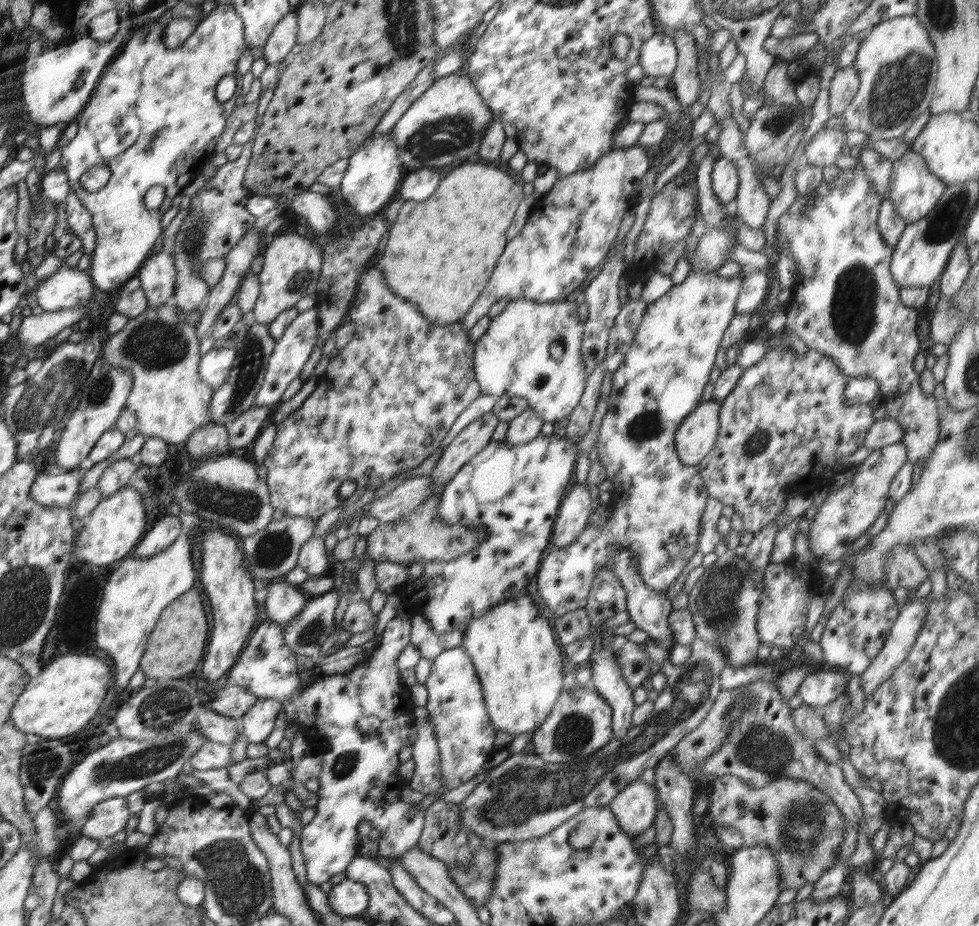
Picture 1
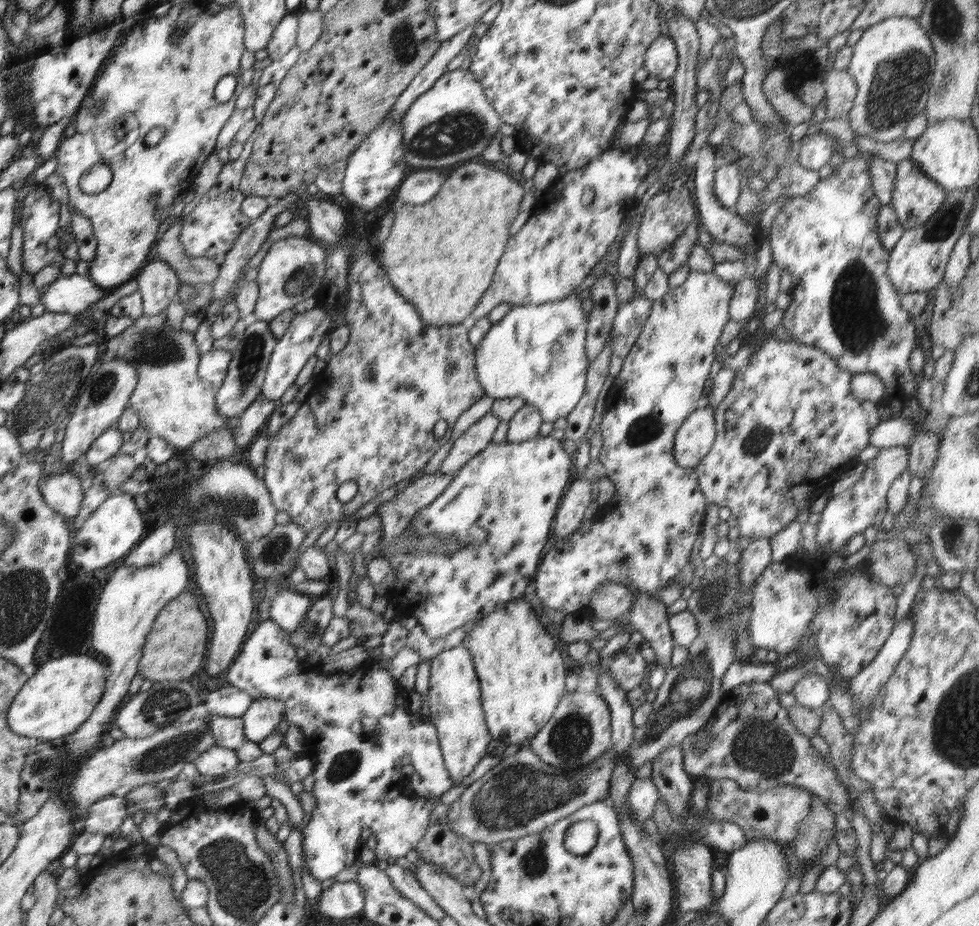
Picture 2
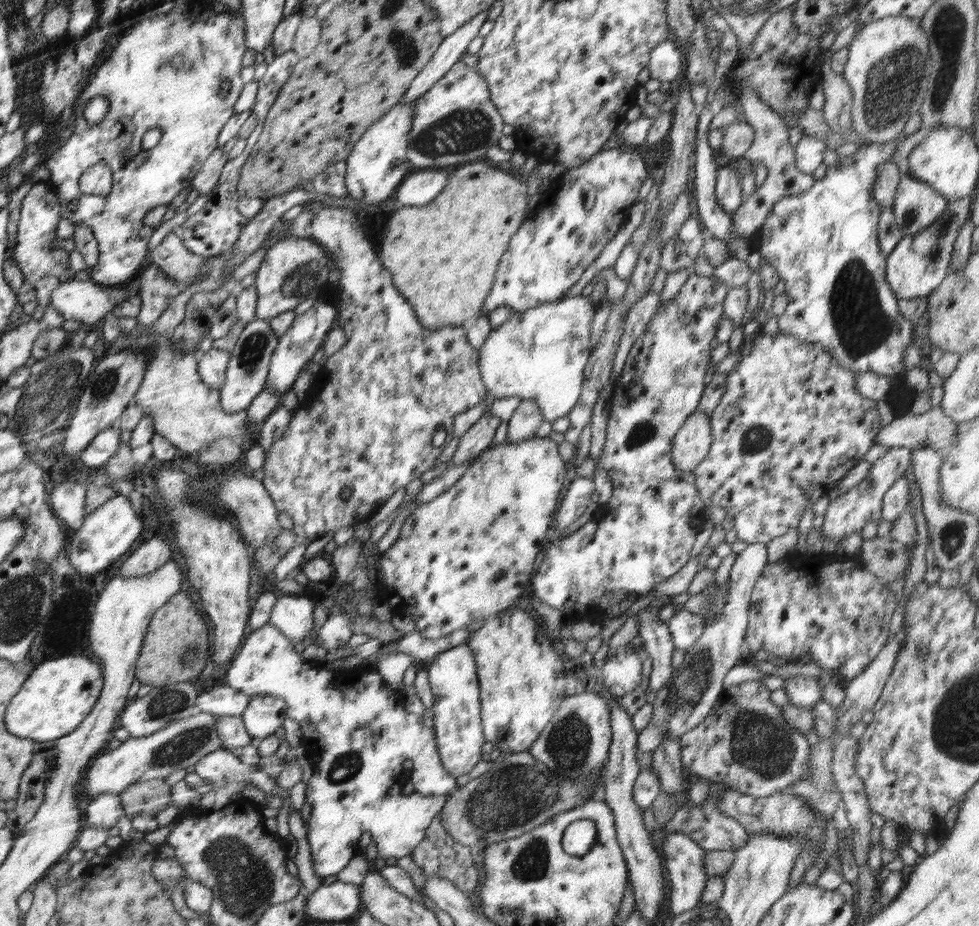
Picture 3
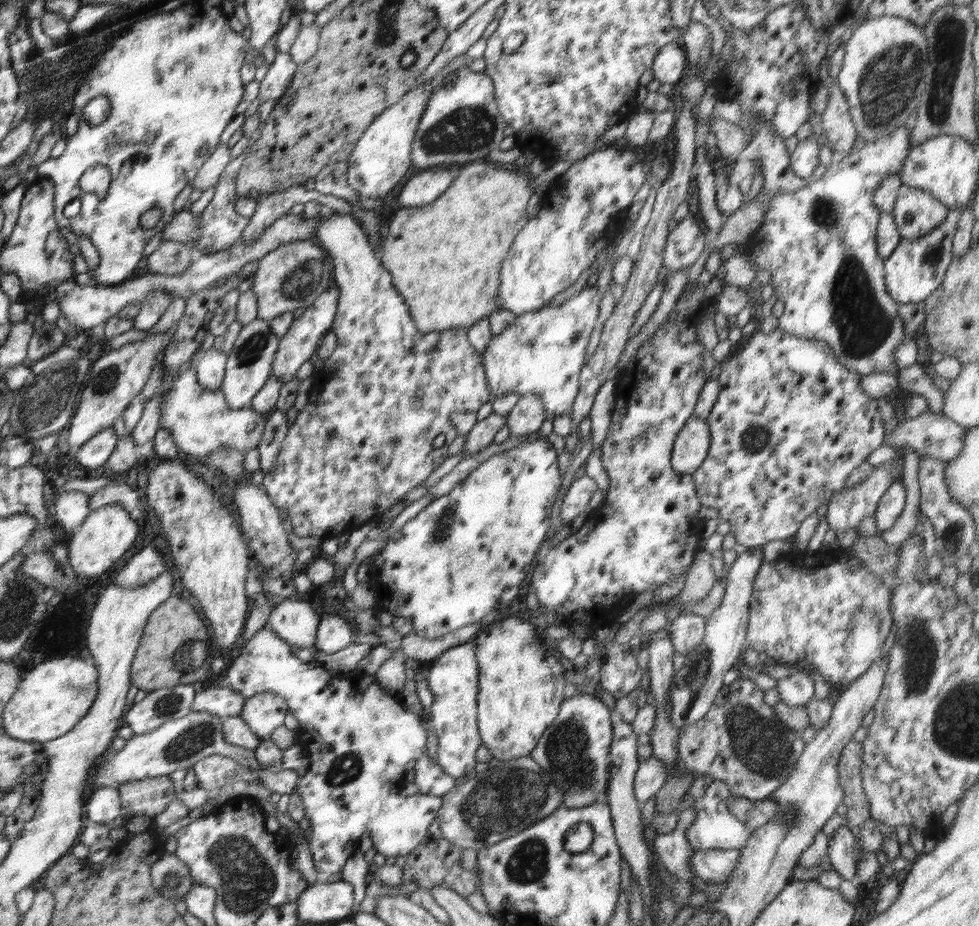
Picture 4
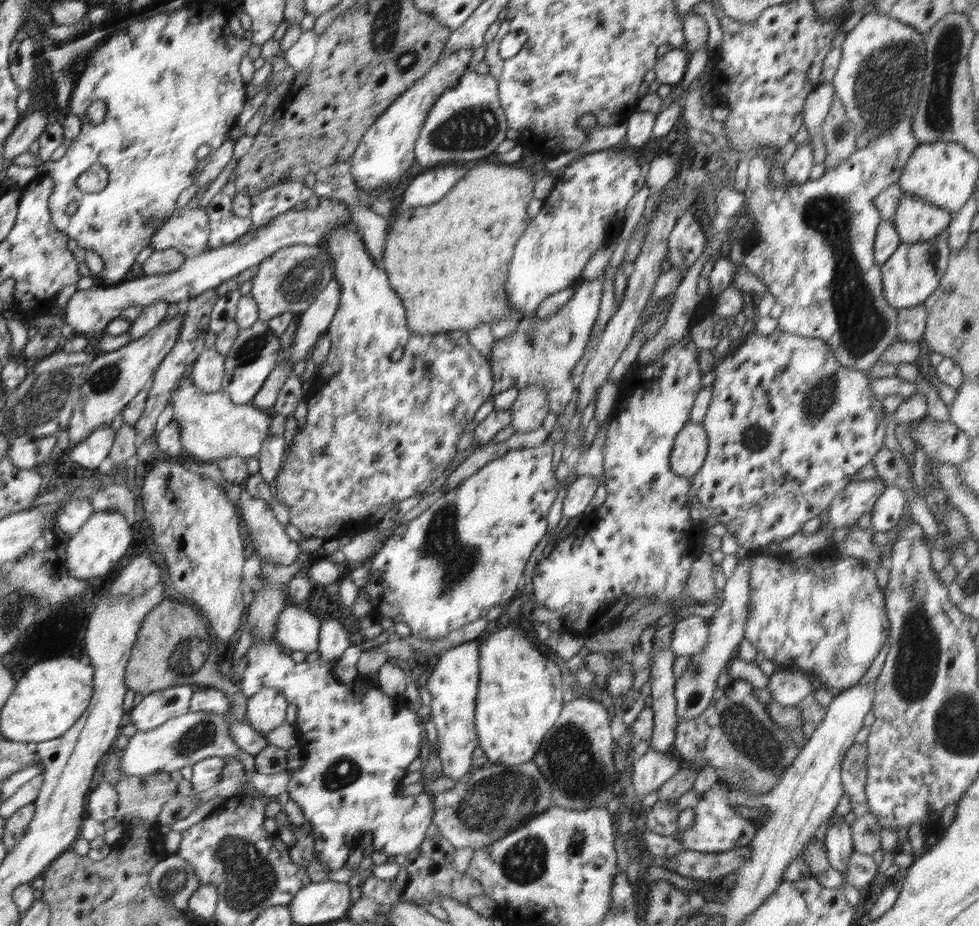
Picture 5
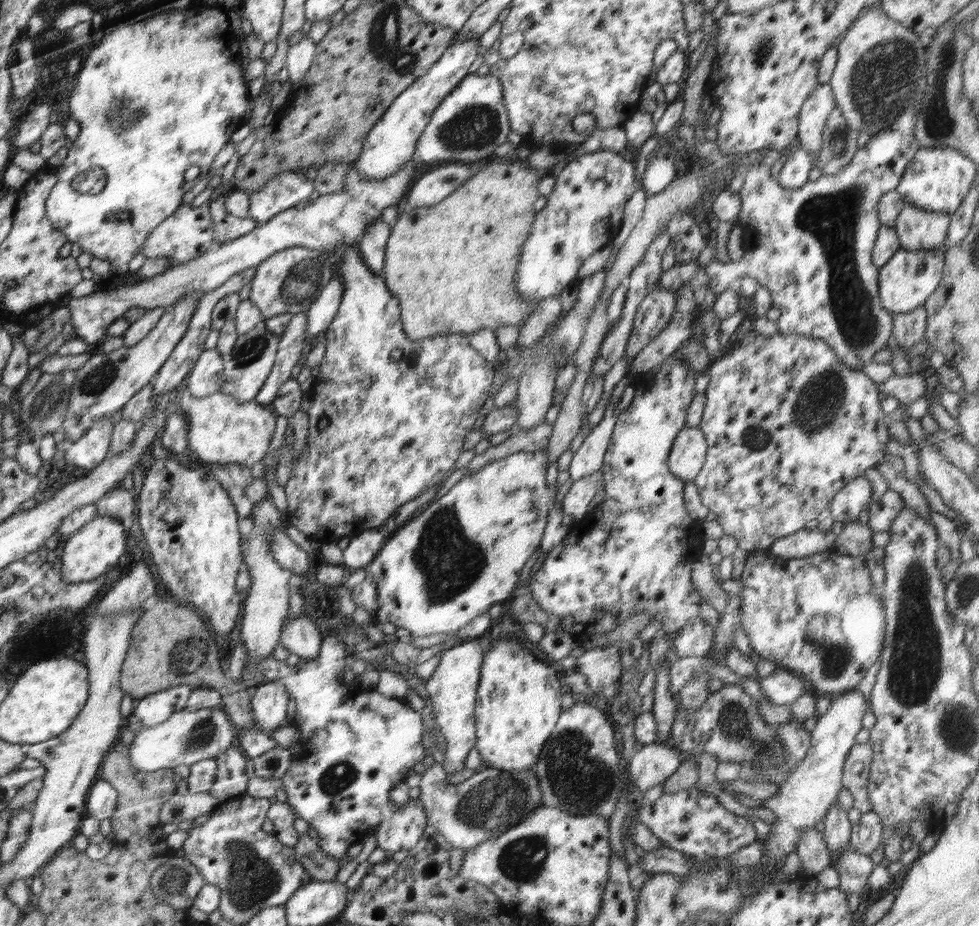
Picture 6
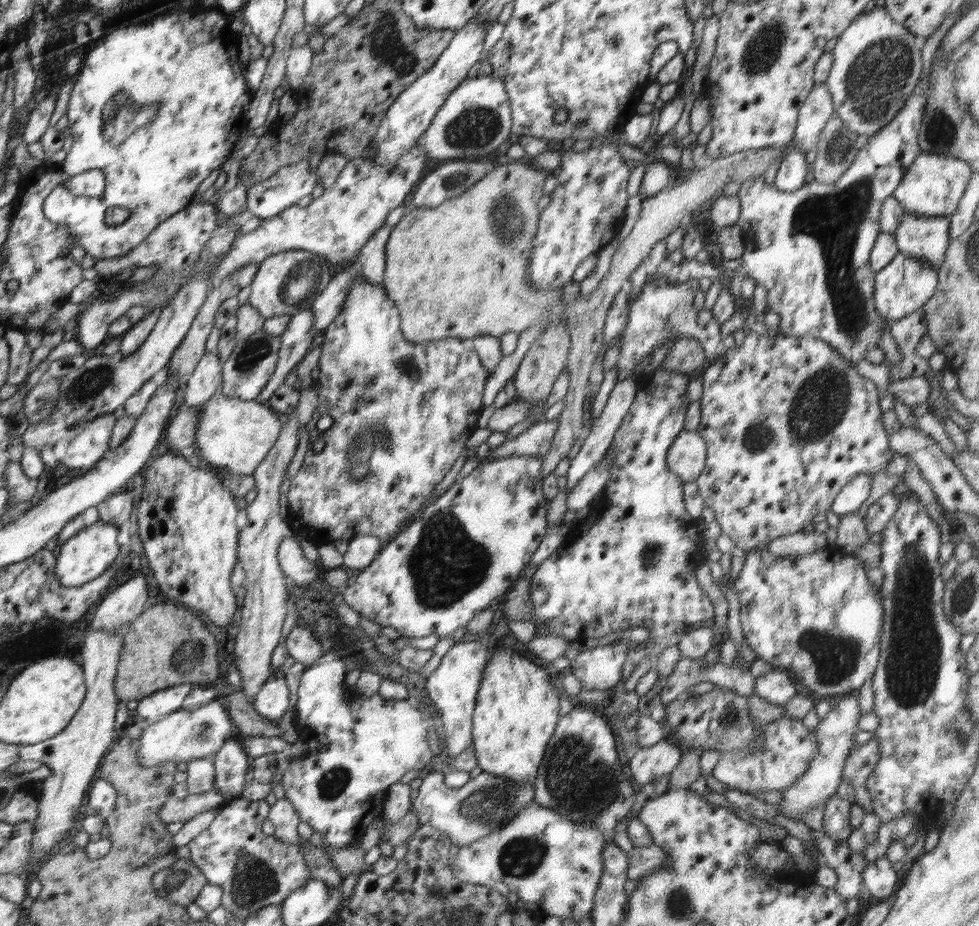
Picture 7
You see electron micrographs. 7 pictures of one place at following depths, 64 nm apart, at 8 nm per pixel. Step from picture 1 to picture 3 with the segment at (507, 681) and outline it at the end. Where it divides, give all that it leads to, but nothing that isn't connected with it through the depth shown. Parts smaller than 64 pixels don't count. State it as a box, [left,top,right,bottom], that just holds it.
[466,605,569,756]

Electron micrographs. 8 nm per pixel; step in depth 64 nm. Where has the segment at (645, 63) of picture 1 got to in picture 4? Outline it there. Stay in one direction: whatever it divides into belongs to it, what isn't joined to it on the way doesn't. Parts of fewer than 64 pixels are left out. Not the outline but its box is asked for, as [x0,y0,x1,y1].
[651,44,688,85]

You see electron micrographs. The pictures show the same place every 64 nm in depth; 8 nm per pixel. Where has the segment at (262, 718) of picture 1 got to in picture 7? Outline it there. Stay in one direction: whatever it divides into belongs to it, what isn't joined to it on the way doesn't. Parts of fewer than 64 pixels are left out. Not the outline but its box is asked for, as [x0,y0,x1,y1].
[252,676,289,722]

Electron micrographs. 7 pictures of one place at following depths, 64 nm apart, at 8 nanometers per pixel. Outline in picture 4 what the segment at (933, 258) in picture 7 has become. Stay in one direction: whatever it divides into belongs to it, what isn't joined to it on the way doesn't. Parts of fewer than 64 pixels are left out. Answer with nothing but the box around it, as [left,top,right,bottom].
[891,184,948,241]

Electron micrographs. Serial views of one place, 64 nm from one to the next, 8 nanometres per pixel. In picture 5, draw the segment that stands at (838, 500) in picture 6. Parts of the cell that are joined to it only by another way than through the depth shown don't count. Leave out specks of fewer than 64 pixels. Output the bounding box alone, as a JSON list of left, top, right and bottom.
[827,475,885,530]

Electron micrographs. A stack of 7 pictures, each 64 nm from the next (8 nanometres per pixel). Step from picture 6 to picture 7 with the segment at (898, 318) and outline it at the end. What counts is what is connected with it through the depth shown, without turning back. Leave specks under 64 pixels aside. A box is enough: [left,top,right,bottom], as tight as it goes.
[883,308,929,380]

